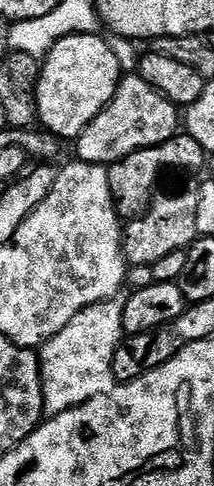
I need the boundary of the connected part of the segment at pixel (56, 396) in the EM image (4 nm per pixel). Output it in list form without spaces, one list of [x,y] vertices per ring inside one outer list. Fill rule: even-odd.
[[[97,311],[78,312],[53,339],[38,349],[43,412],[48,417],[97,398],[113,386],[111,359],[121,336],[121,324],[109,313]]]

